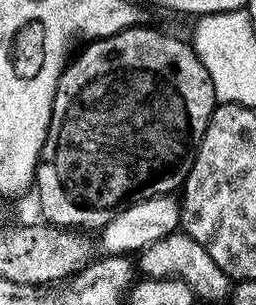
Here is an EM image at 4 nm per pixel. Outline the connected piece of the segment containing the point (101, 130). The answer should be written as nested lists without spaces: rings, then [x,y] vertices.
[[[143,26],[128,27],[127,30],[119,31],[116,35],[88,42],[68,62],[67,67],[63,70],[63,76],[59,79],[57,93],[53,101],[51,124],[39,154],[39,165],[35,168],[34,181],[34,186],[39,187],[39,207],[43,210],[44,215],[42,218],[56,228],[85,229],[83,227],[95,227],[95,229],[102,229],[115,215],[121,213],[132,203],[141,202],[143,199],[153,198],[156,195],[170,195],[178,192],[187,179],[197,149],[203,140],[205,129],[209,125],[209,117],[217,106],[213,81],[209,77],[205,65],[199,60],[194,46],[188,40],[186,43],[185,40],[178,39],[175,35],[162,35],[159,31],[150,31],[149,28]]]

